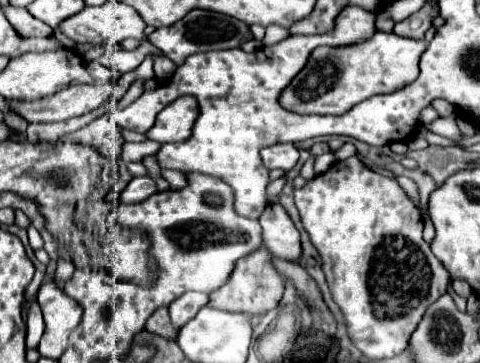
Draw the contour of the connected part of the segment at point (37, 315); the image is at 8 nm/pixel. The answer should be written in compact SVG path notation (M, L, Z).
M33 305L29 309L29 321L27 321L27 345L37 347L43 331L45 331L45 321L43 321L43 315L41 315L41 307Z

